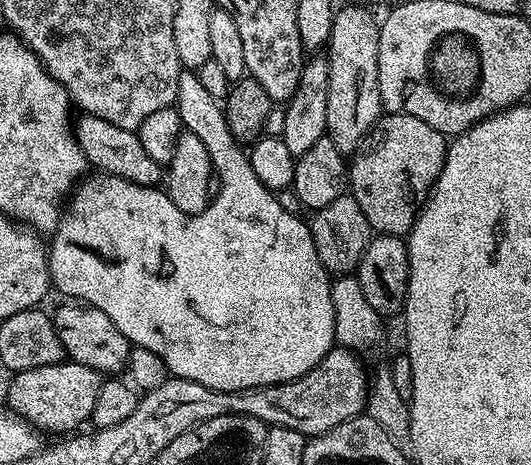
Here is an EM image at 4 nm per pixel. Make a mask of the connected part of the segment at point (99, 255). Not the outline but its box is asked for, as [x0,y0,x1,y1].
[49,144,336,392]

